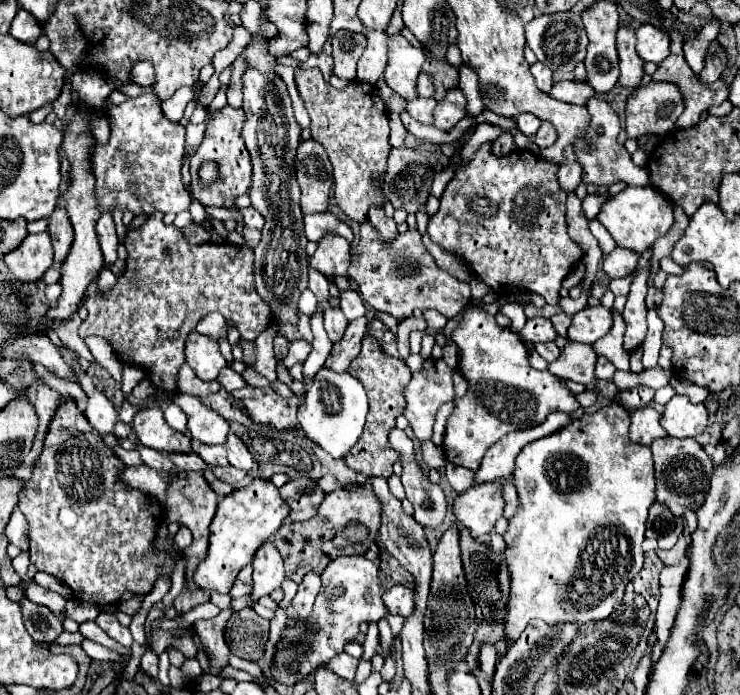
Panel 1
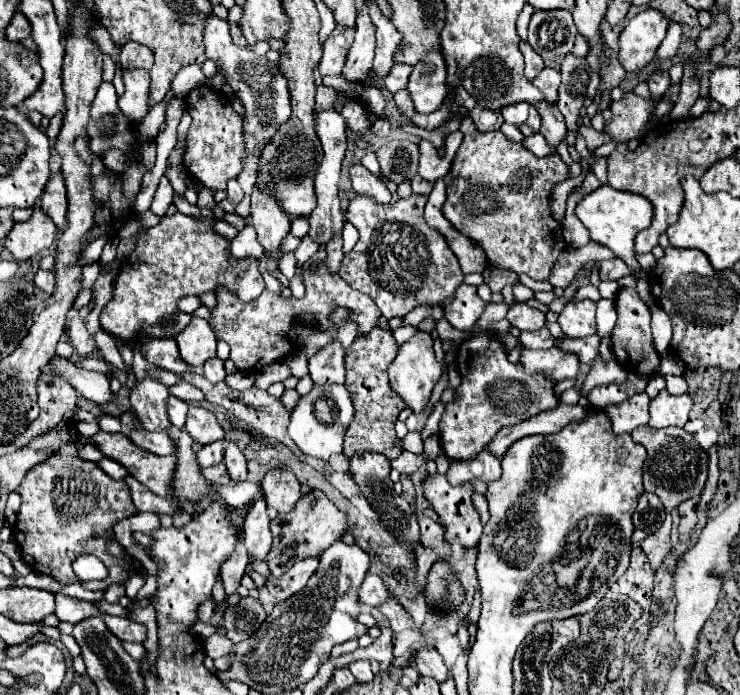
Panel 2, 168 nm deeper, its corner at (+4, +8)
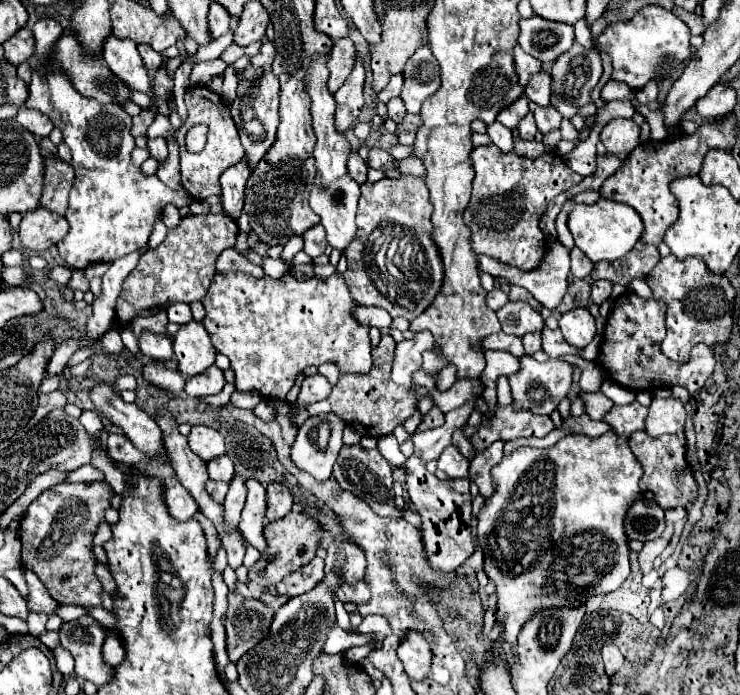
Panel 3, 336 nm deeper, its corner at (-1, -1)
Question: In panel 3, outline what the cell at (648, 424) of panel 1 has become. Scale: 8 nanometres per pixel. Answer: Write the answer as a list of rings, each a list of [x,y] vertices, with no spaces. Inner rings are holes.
[[[631,402],[625,406],[613,406],[605,414],[605,422],[619,434],[629,438],[633,432],[645,428],[645,418],[647,418],[649,408],[641,406],[639,402]]]

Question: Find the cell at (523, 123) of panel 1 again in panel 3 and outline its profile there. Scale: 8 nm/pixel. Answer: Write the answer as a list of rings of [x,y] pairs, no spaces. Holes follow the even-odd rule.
[[[521,96],[521,100],[517,100],[517,104],[511,104],[509,108],[505,108],[505,112],[501,112],[497,116],[497,120],[507,126],[507,128],[517,128],[517,124],[529,114],[529,100],[527,96]]]

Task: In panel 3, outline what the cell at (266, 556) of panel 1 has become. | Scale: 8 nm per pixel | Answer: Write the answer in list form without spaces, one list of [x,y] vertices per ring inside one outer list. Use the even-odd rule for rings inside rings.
[[[247,480],[247,502],[241,514],[239,528],[245,536],[245,540],[257,548],[259,552],[267,550],[267,540],[265,540],[265,512],[267,512],[267,500],[265,500],[265,488],[257,480]]]

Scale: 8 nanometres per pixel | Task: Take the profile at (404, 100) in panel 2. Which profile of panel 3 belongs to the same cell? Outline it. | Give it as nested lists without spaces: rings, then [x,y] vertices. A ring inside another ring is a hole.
[[[401,98],[389,100],[389,102],[387,102],[387,112],[389,112],[389,118],[391,118],[393,122],[403,122],[403,118],[405,118],[405,114],[407,114],[405,104],[403,104]]]

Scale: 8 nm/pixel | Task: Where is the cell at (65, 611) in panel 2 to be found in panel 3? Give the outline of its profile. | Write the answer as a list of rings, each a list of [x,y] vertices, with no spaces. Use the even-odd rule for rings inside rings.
[[[25,570],[25,578],[29,584],[29,610],[31,612],[45,612],[47,616],[55,616],[57,610],[61,608],[61,604],[57,600],[53,600],[47,592],[47,588],[41,584],[41,580],[37,580],[37,576],[33,576],[33,572]]]

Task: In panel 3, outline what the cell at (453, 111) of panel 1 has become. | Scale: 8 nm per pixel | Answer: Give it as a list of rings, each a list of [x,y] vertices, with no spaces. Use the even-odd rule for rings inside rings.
[[[427,46],[417,50],[405,66],[405,84],[401,98],[409,114],[421,114],[421,104],[441,88],[441,72]]]

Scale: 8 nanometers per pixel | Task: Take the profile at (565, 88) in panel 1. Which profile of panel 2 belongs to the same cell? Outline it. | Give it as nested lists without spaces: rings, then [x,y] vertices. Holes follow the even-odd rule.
[[[546,67],[544,71],[540,71],[540,75],[536,75],[536,79],[532,79],[532,83],[542,91],[546,101],[556,103],[556,99],[558,99],[558,85],[560,85],[560,71],[558,69]]]

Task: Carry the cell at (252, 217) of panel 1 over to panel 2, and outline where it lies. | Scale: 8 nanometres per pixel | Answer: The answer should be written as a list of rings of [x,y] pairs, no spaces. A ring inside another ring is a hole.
[[[236,179],[228,181],[228,191],[226,193],[228,193],[228,201],[232,205],[238,205],[242,201],[242,197],[244,197],[244,193],[242,193],[242,189],[240,189],[240,185],[238,185]]]

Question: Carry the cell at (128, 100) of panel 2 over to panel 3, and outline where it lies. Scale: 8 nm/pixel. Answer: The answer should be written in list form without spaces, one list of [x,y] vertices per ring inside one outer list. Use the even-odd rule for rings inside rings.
[[[109,36],[109,42],[105,42],[103,60],[109,66],[109,70],[125,82],[133,92],[143,92],[151,96],[151,84],[147,68],[143,66],[143,60],[137,52],[137,44],[131,40],[117,40],[115,36]]]

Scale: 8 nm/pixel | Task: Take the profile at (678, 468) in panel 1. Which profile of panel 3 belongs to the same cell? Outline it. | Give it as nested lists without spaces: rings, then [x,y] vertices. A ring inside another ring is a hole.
[[[635,432],[629,438],[631,452],[643,466],[641,478],[641,494],[657,502],[663,510],[687,506],[697,498],[697,482],[687,462],[687,448],[685,442],[675,434],[663,434],[661,438],[651,438],[647,432]]]

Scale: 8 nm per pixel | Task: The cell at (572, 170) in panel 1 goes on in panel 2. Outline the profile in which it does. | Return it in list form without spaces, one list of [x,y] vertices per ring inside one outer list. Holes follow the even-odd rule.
[[[542,103],[536,109],[542,117],[540,133],[546,137],[546,141],[552,147],[558,147],[558,143],[566,137],[566,123],[564,123],[564,117],[560,115],[556,103]]]

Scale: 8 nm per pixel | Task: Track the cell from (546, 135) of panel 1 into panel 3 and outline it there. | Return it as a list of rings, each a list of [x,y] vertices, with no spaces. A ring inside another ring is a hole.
[[[533,114],[525,116],[525,120],[521,120],[521,124],[517,126],[521,138],[525,140],[535,140],[535,132],[537,132],[537,126],[535,126],[535,120],[533,120]]]

